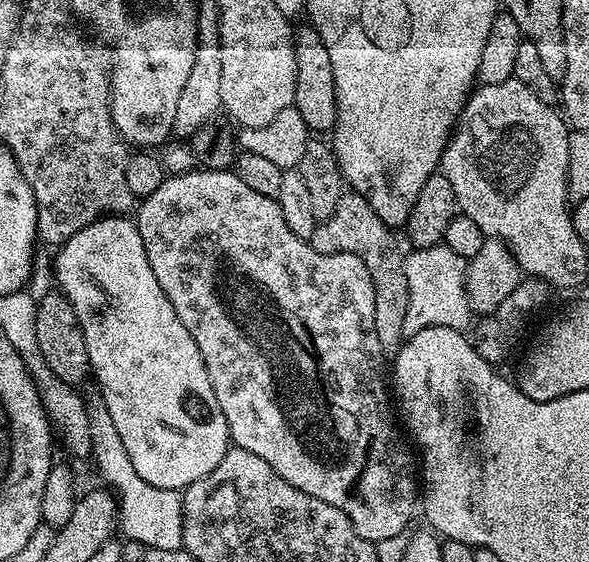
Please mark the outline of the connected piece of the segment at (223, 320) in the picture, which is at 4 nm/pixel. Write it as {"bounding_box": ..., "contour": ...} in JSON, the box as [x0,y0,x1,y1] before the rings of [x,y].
{"bounding_box":[134,168,418,543],"contour":[[[195,168],[185,174],[173,174],[165,177],[161,186],[143,198],[139,206],[135,211],[134,221],[138,232],[142,236],[142,244],[146,248],[146,260],[150,260],[150,268],[154,268],[154,277],[158,279],[158,284],[162,284],[162,292],[166,292],[170,304],[174,304],[174,312],[178,312],[178,320],[182,320],[186,332],[190,332],[190,336],[194,336],[194,344],[198,344],[198,352],[206,364],[206,372],[210,376],[214,396],[218,396],[218,408],[222,408],[222,416],[226,416],[228,437],[231,445],[242,448],[246,452],[254,452],[254,456],[266,460],[266,464],[270,464],[270,468],[274,468],[274,472],[278,472],[278,476],[282,476],[282,480],[286,480],[286,484],[294,484],[294,488],[306,492],[306,496],[318,496],[318,500],[326,500],[326,504],[334,504],[334,508],[346,512],[346,516],[350,520],[350,524],[354,524],[354,532],[358,532],[358,536],[378,543],[387,540],[389,536],[404,534],[407,531],[408,521],[412,518],[412,513],[415,510],[417,513],[418,510],[418,470],[414,465],[413,451],[410,449],[409,443],[398,425],[397,415],[396,418],[392,415],[393,403],[390,401],[390,386],[389,383],[388,386],[384,383],[384,374],[386,378],[386,366],[384,370],[386,355],[382,352],[382,344],[378,344],[378,332],[374,328],[374,284],[370,280],[370,272],[366,268],[366,264],[362,260],[358,260],[358,256],[353,254],[323,254],[312,247],[311,241],[294,236],[294,232],[290,232],[290,224],[286,224],[286,220],[282,218],[282,208],[277,204],[276,199],[270,196],[262,196],[259,192],[253,192],[246,184],[242,184],[240,177],[231,169],[206,170]]]}

